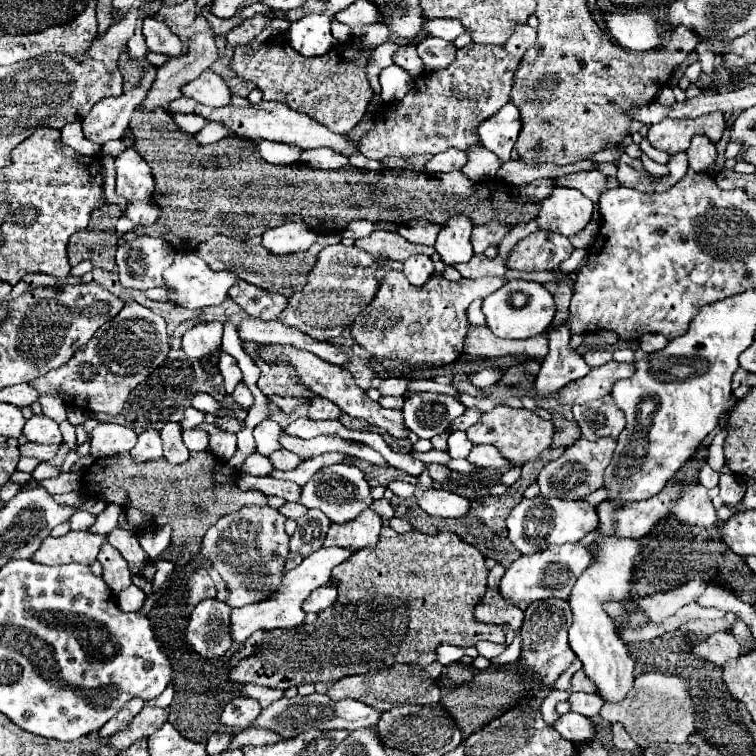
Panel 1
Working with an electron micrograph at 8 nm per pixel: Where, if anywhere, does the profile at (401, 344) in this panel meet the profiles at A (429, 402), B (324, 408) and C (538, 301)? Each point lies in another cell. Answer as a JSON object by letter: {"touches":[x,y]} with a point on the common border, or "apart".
{"A":"apart","B":"apart","C":{"touches":[494,291]}}

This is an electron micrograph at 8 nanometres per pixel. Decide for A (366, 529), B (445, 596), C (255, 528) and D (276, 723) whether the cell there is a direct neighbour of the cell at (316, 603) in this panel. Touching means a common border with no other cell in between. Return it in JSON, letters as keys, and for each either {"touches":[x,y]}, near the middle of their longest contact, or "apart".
{"A":"apart","B":{"touches":[335,602]},"C":"apart","D":"apart"}

